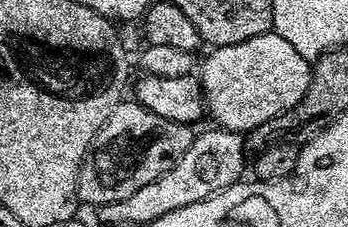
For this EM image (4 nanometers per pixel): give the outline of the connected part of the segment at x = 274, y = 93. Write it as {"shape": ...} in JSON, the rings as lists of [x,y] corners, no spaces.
{"shape":[[[274,31],[262,33],[253,39],[245,39],[245,43],[221,45],[210,50],[211,54],[201,61],[201,84],[206,112],[212,117],[214,124],[221,129],[234,133],[250,134],[252,129],[261,127],[261,123],[269,123],[269,119],[279,117],[285,111],[297,107],[301,99],[309,91],[312,62],[299,54],[293,43],[281,39]]]}

